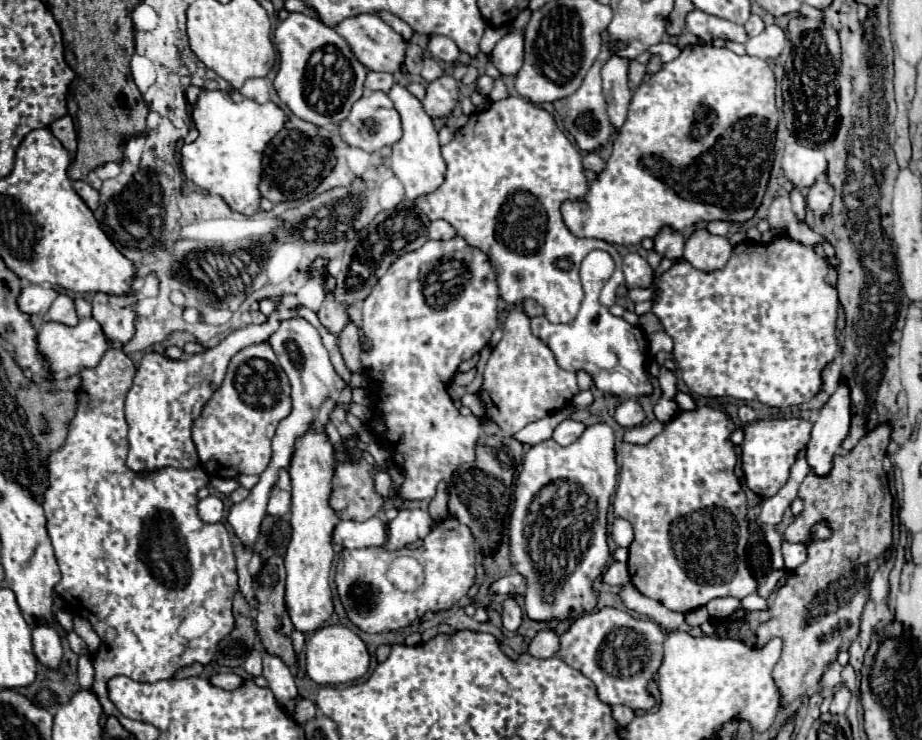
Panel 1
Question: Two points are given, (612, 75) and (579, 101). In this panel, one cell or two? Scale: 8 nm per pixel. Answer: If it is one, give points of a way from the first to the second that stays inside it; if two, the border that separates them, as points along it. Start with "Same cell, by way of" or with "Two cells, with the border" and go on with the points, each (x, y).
Two cells, with the border (616, 54), (612, 54), (612, 57), (603, 65), (601, 77), (609, 119), (617, 131)

